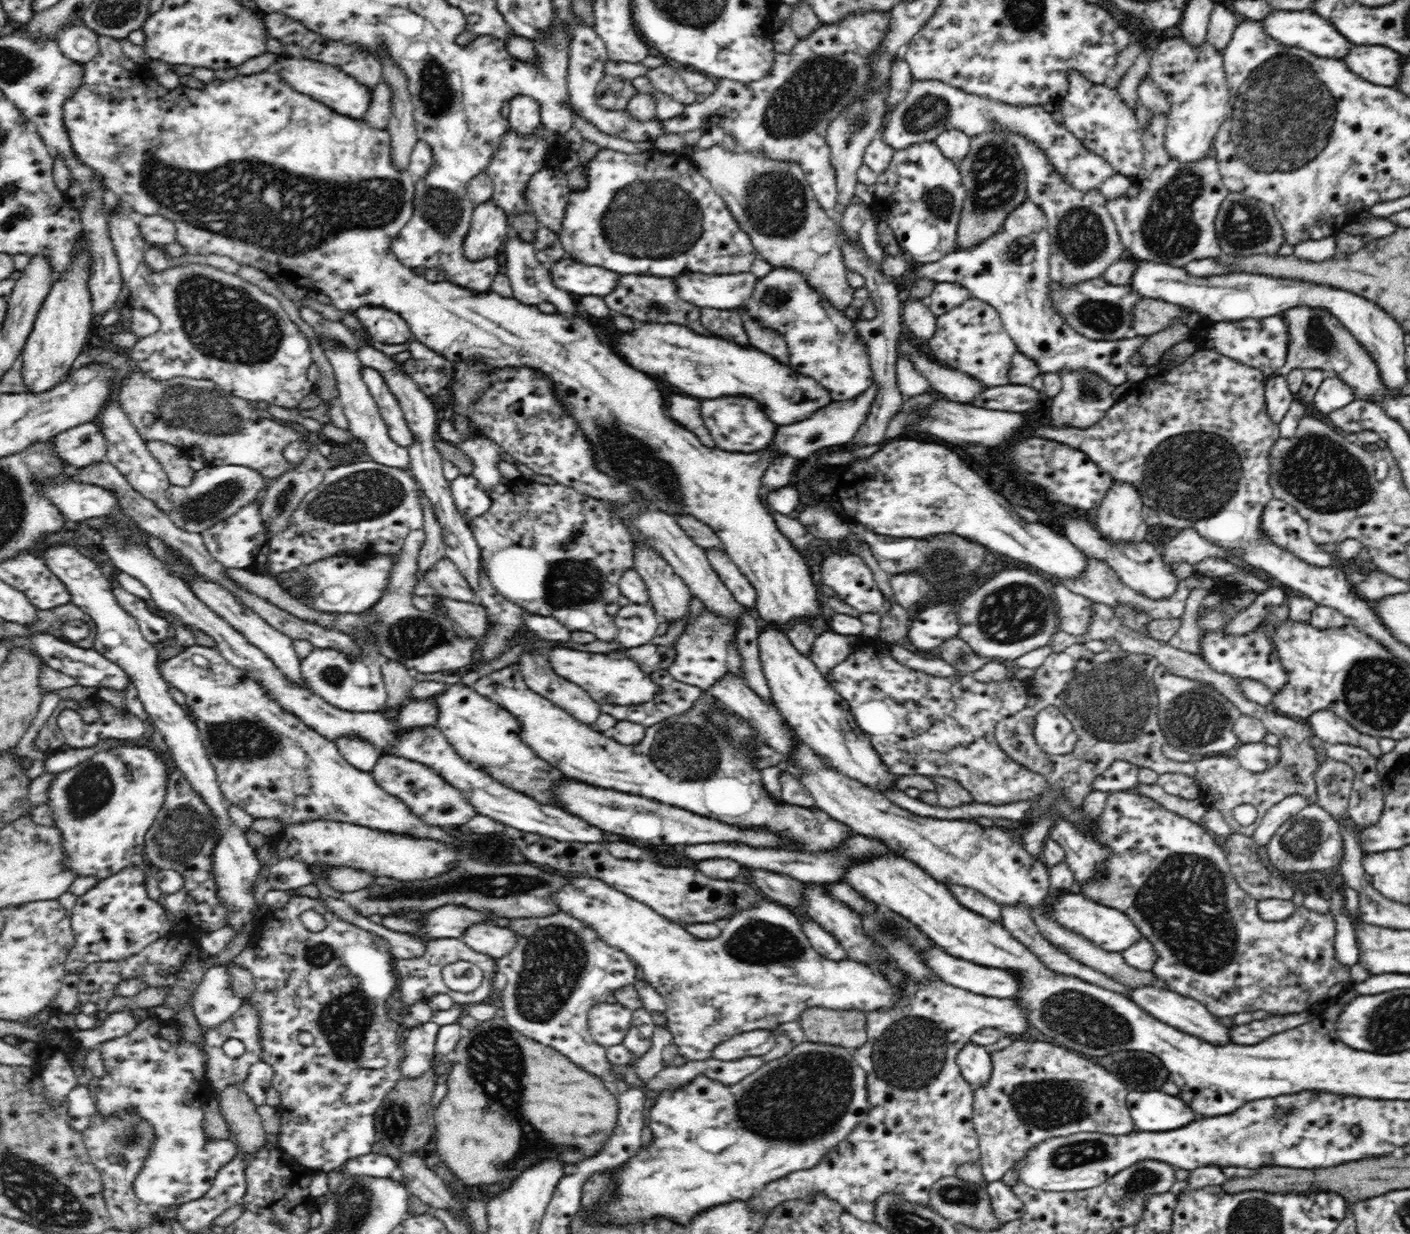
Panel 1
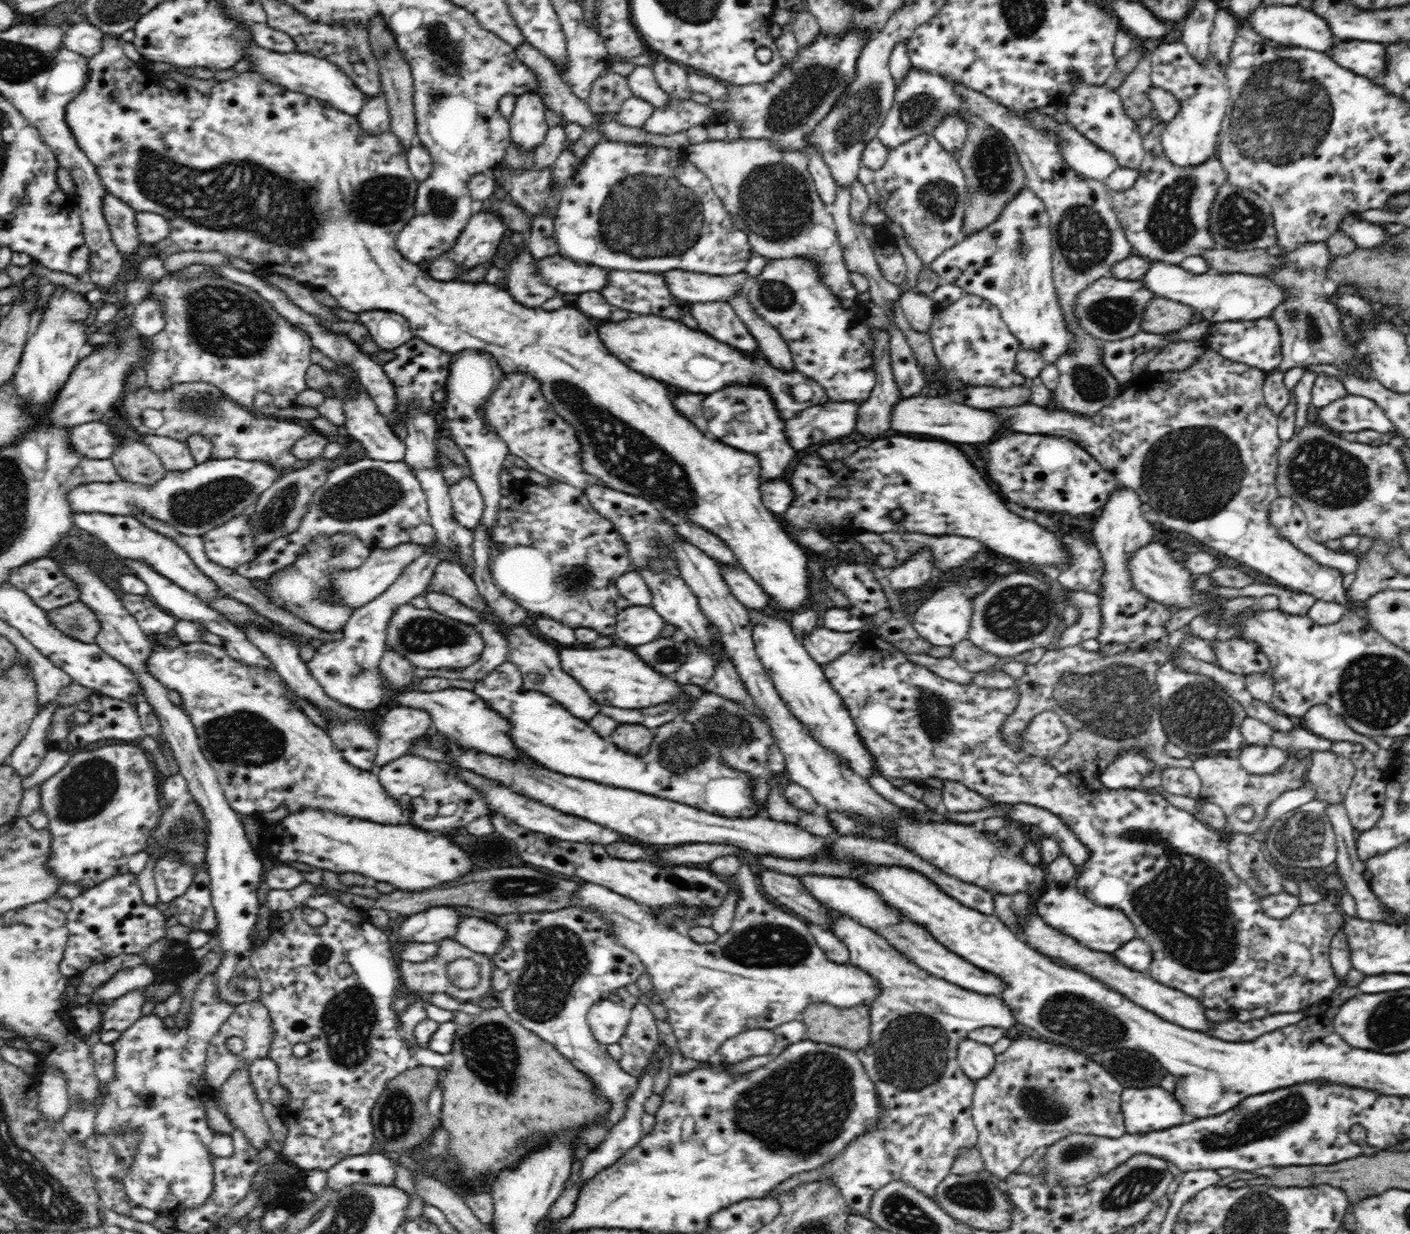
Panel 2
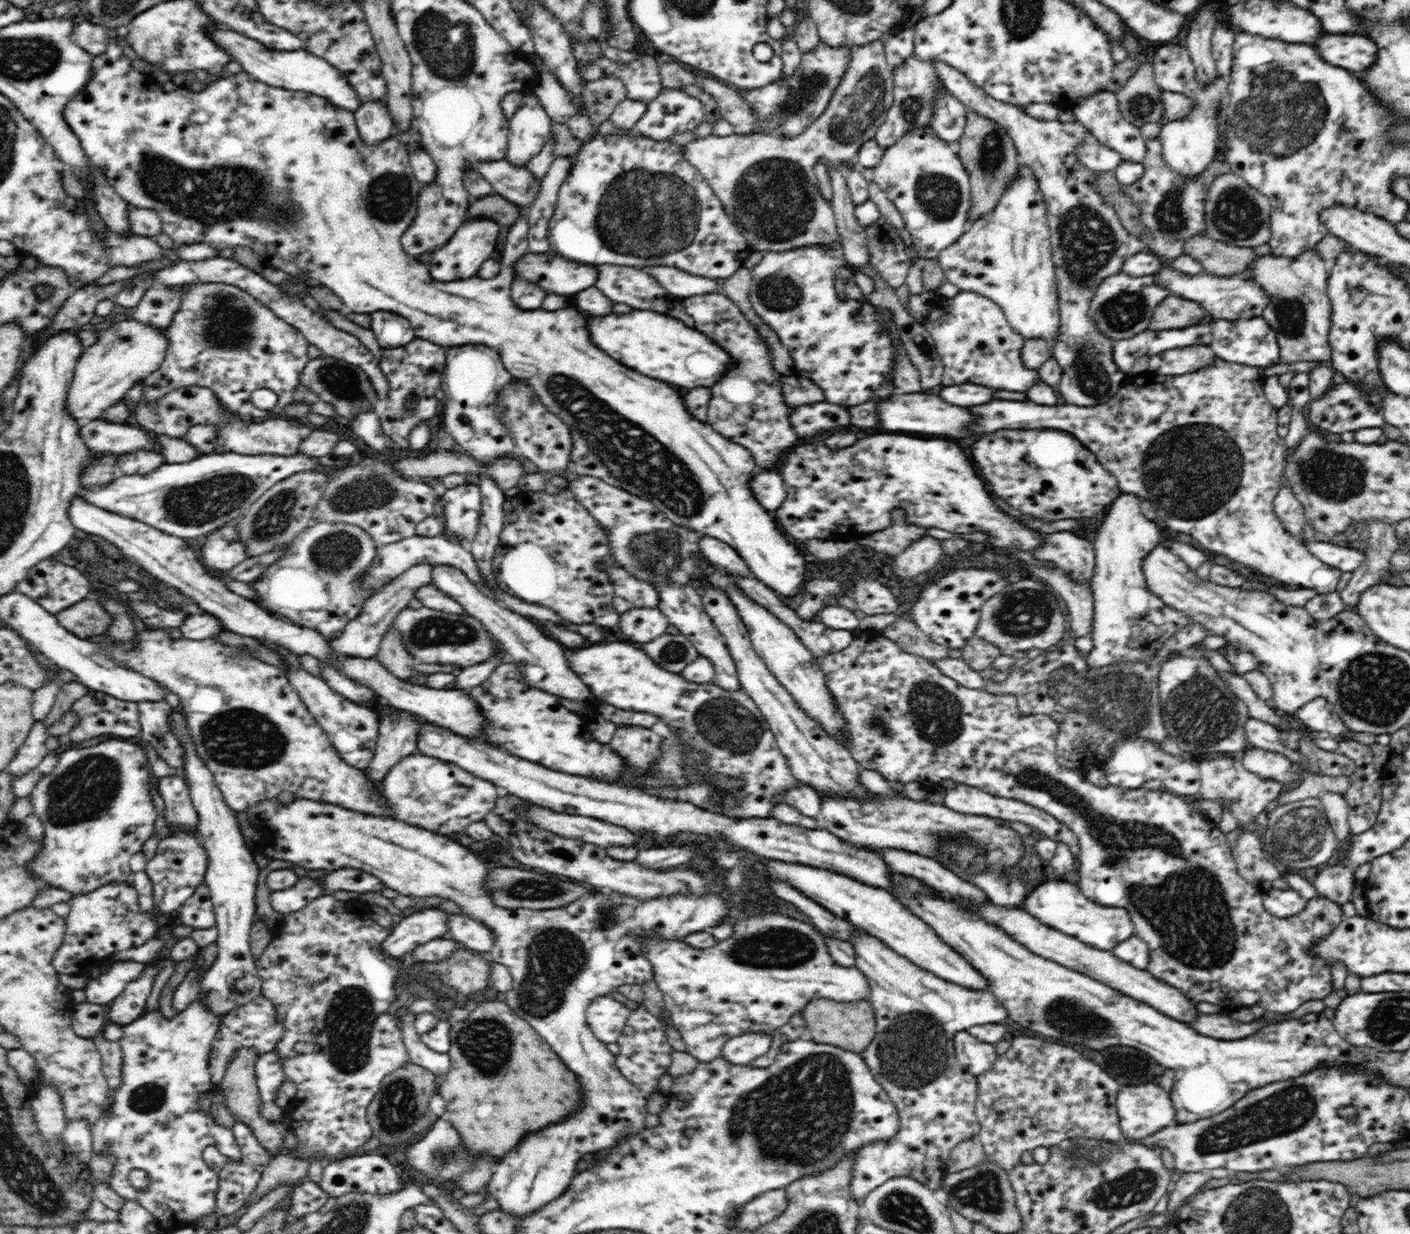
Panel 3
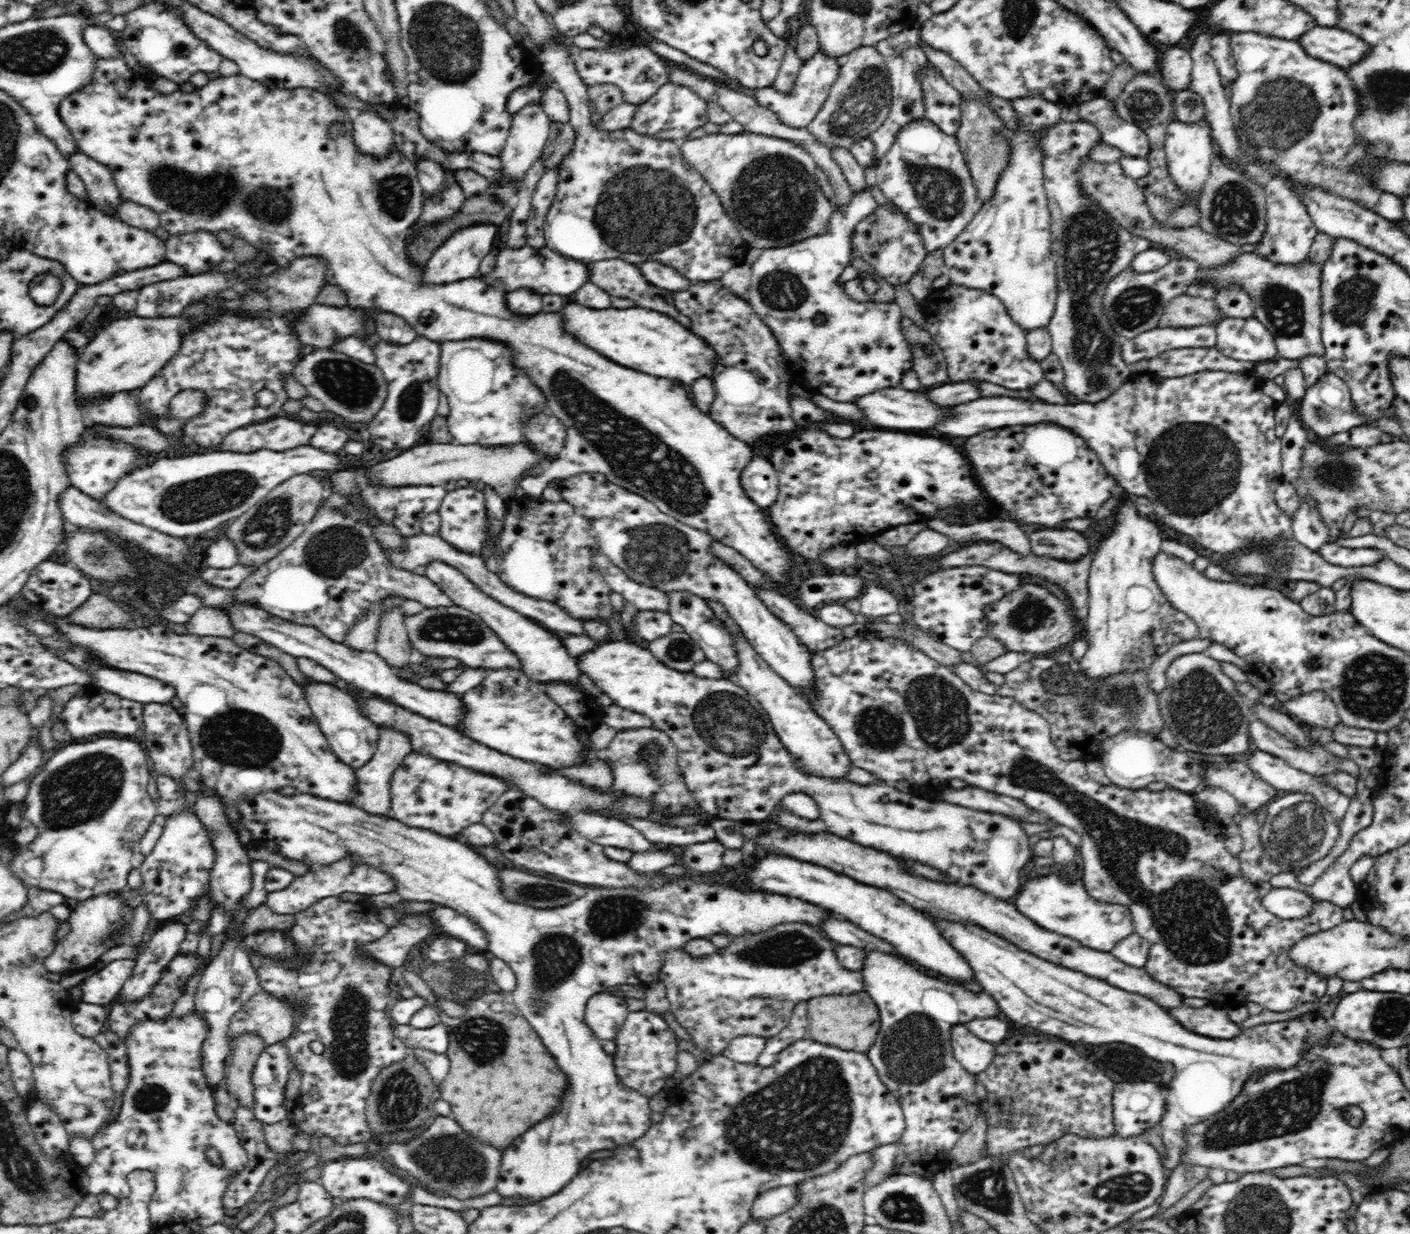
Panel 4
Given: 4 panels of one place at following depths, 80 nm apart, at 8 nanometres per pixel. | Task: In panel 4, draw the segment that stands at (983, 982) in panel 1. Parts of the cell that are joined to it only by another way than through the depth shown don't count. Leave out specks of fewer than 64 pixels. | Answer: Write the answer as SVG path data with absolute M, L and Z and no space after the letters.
M772 854L764 856L760 862L754 864L750 880L765 890L770 890L770 893L796 896L834 916L856 924L861 930L866 930L869 934L890 943L902 958L918 967L932 970L954 982L978 983L976 974L968 962L940 935L935 922L886 889L865 885L836 871L814 866L810 862L800 862L794 858L772 856Z

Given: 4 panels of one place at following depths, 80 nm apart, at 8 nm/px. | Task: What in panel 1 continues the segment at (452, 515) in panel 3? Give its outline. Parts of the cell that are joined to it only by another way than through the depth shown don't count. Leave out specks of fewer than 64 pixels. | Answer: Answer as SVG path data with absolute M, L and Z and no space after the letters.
M459 475L451 482L451 496L465 520L485 515L492 506L490 492L478 483L473 476Z

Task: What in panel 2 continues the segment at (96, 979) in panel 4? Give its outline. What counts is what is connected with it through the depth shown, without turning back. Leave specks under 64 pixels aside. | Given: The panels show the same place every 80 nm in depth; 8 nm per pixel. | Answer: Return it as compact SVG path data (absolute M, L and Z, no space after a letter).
M138 966L134 970L120 970L112 980L98 987L91 996L91 1001L100 1005L104 1000L115 1000L130 991L144 989L155 982L155 970L147 966Z

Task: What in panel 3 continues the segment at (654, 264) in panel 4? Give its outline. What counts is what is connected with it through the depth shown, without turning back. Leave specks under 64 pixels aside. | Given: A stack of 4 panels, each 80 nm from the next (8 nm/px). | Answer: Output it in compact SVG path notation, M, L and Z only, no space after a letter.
M655 266L643 270L656 278L669 294L681 299L720 293L724 282L724 279L696 276L676 267Z

